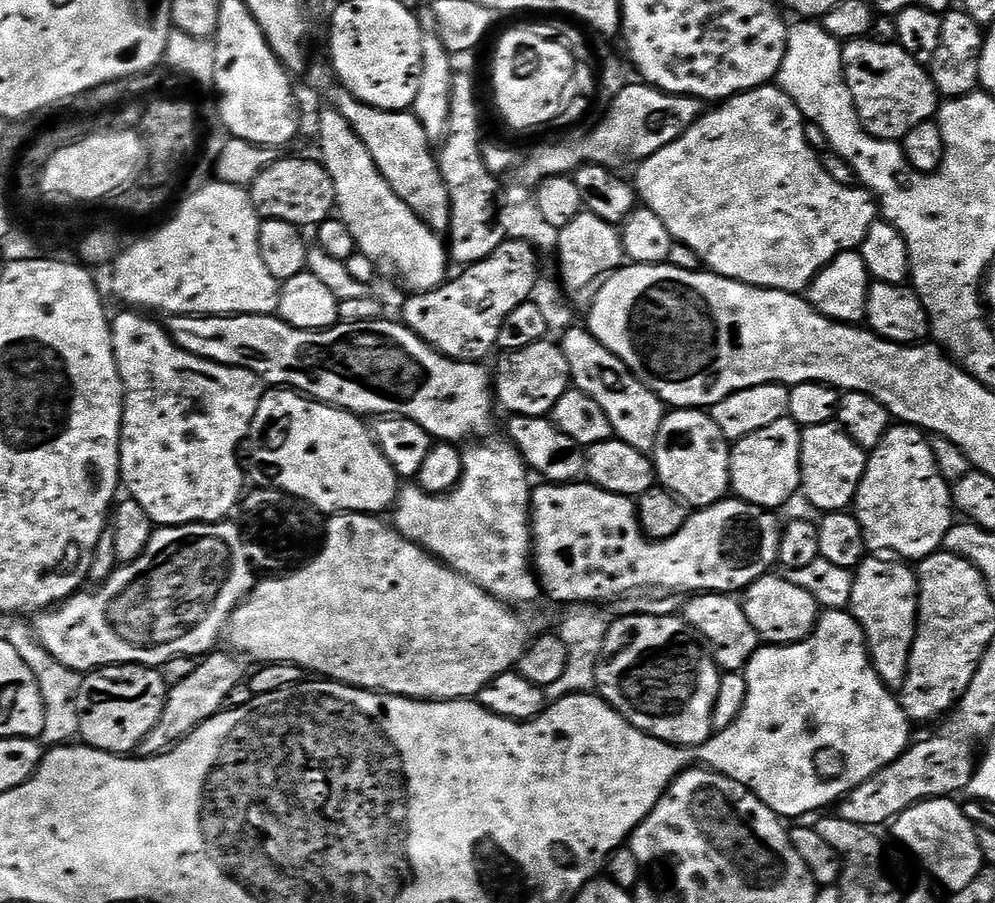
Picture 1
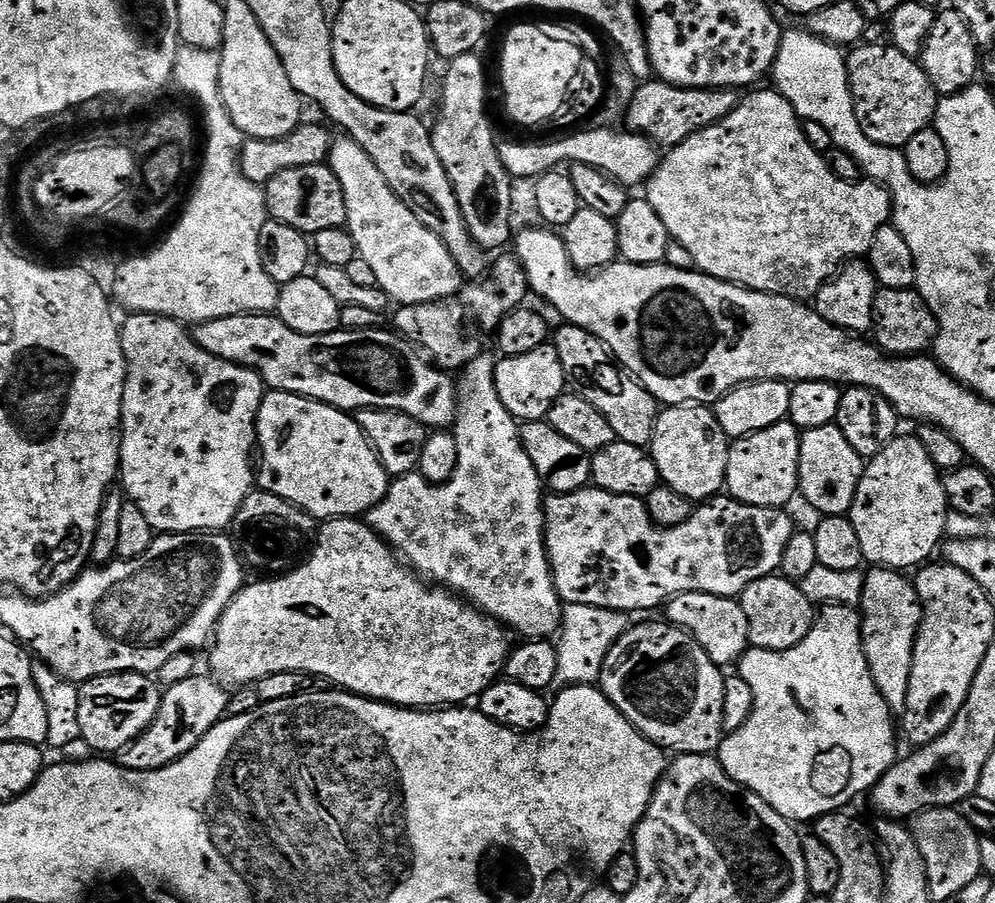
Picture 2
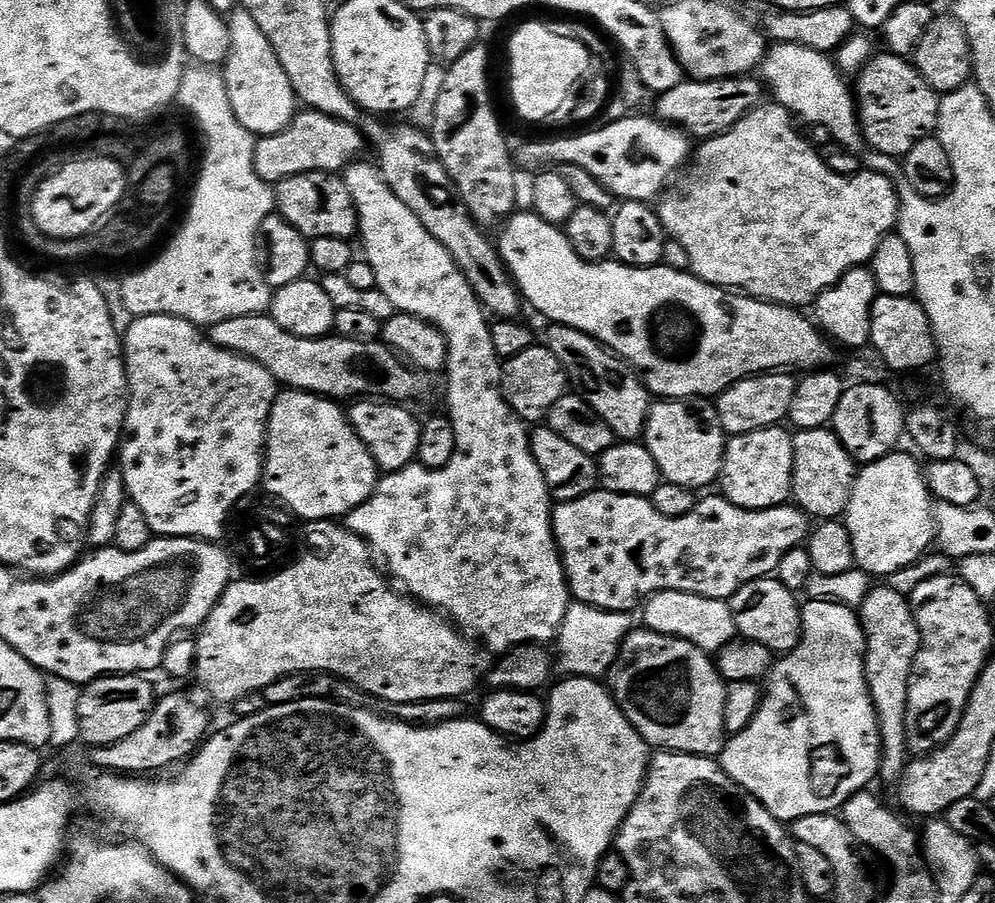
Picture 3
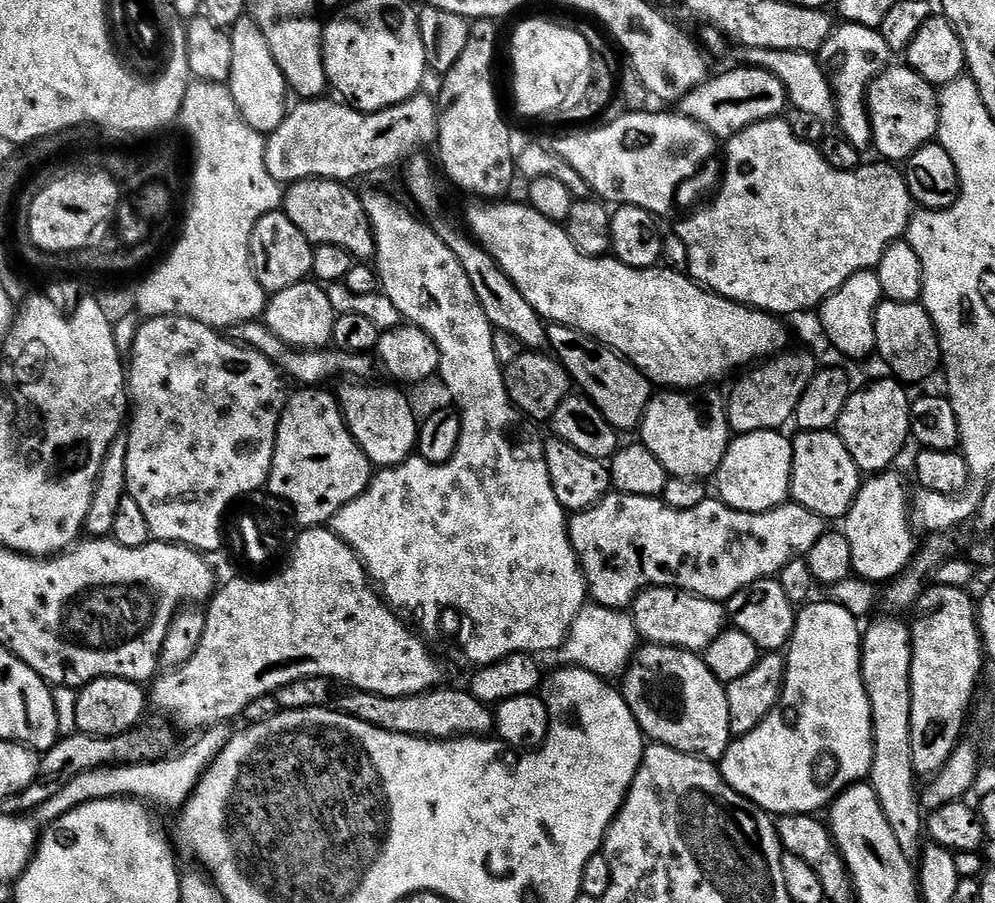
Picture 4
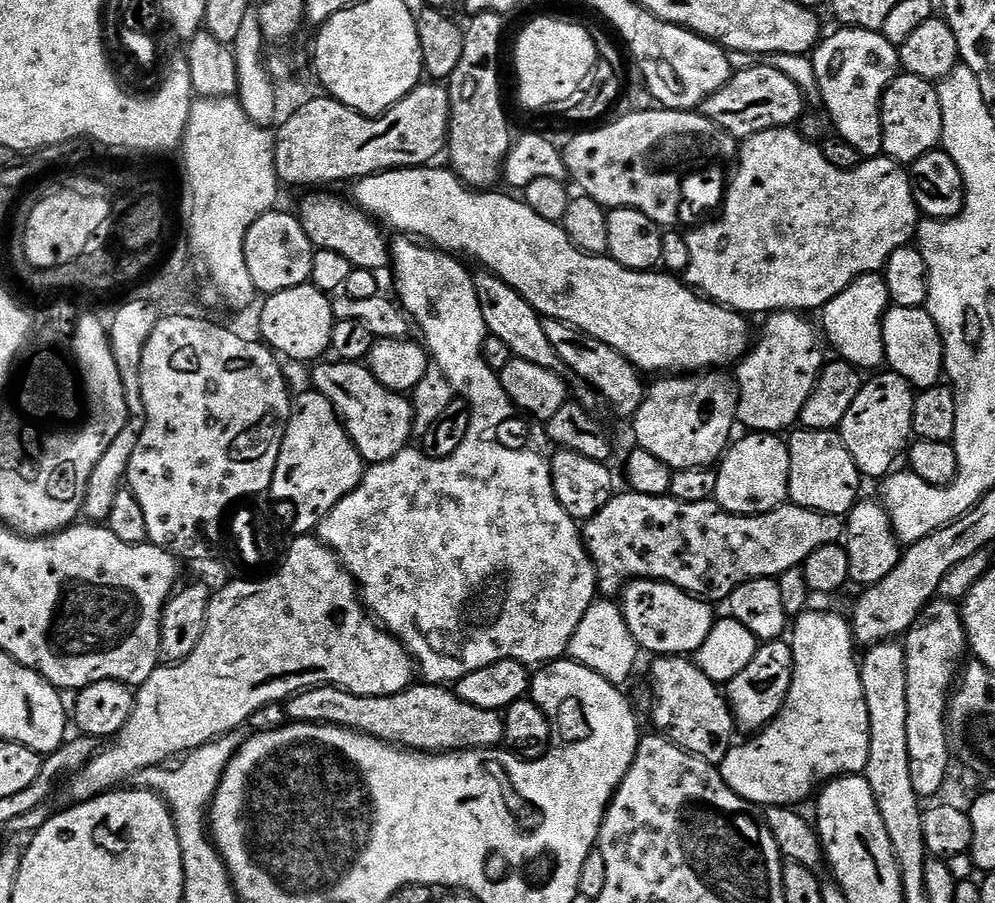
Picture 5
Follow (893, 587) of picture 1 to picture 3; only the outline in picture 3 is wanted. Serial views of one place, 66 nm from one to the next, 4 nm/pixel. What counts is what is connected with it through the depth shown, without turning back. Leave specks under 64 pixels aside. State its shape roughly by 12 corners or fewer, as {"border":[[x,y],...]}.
{"border":[[873,587],[858,615],[880,719],[880,771],[910,759],[906,710],[920,631],[909,597]]}

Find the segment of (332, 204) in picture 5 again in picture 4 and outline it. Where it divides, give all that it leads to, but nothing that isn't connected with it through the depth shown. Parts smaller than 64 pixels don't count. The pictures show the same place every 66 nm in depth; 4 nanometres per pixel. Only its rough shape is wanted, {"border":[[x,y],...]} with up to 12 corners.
{"border":[[338,180],[287,185],[282,211],[313,244],[376,258],[361,193]]}

